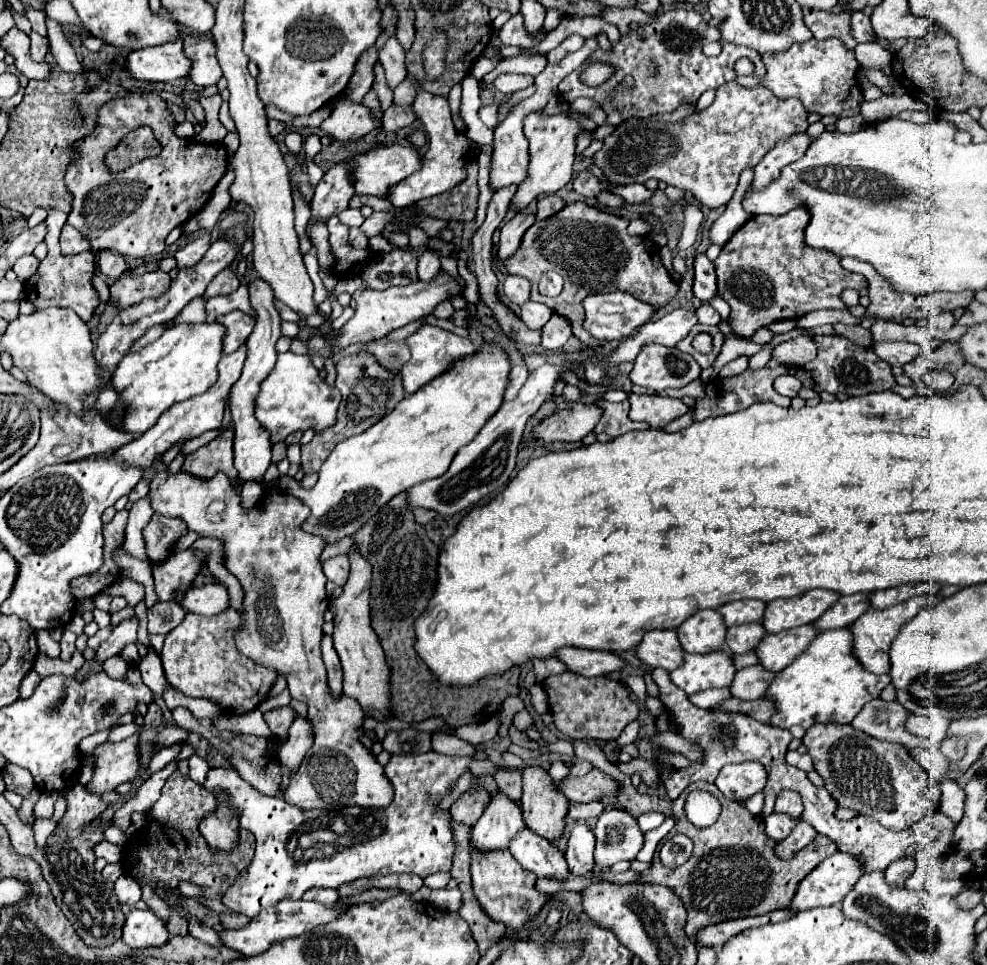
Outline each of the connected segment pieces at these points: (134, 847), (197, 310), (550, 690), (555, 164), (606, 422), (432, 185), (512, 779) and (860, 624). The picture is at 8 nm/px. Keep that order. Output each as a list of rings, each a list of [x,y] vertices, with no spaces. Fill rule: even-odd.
[[[174,771],[166,785],[162,787],[160,799],[152,805],[152,809],[146,813],[144,827],[140,829],[140,837],[130,839],[124,847],[124,867],[128,867],[128,873],[138,879],[140,883],[146,883],[154,889],[154,893],[166,903],[170,917],[166,921],[170,935],[188,935],[188,919],[180,915],[180,909],[198,921],[206,919],[206,913],[210,911],[204,903],[200,903],[194,897],[184,897],[180,893],[180,883],[188,881],[200,887],[206,901],[210,899],[222,899],[224,893],[236,883],[240,877],[240,871],[248,869],[254,857],[254,835],[246,829],[240,829],[240,841],[232,851],[212,851],[208,843],[204,841],[198,825],[200,821],[216,809],[216,799],[210,791],[206,791],[202,785],[194,783],[188,775],[182,775],[180,771]],[[164,883],[166,887],[158,887]],[[170,895],[176,895],[178,907],[172,907],[168,903]]]
[[[202,296],[190,301],[178,314],[171,325],[178,323],[203,323],[205,322],[205,299]]]
[[[570,671],[548,677],[542,687],[548,693],[550,713],[556,727],[572,739],[614,741],[622,729],[638,719],[638,705],[628,693],[628,687],[608,677],[582,677]]]
[[[540,113],[528,115],[524,119],[524,135],[530,141],[530,169],[528,169],[528,179],[520,183],[512,203],[516,205],[518,211],[522,211],[534,197],[540,193],[556,193],[562,189],[570,179],[572,179],[572,165],[574,165],[574,155],[576,155],[576,137],[582,131],[582,123],[570,115],[556,115],[542,119]]]
[[[597,397],[596,403],[602,405],[604,415],[602,415],[600,423],[596,425],[594,433],[608,433],[610,437],[618,437],[618,435],[624,435],[624,433],[634,431],[634,429],[648,429],[648,423],[636,423],[630,419],[628,416],[630,410],[628,400],[621,403],[611,403]]]
[[[416,87],[416,99],[414,99],[412,107],[414,107],[416,117],[422,121],[422,125],[430,137],[430,143],[434,143],[434,147],[428,147],[428,151],[424,153],[424,167],[420,171],[412,173],[404,181],[400,181],[388,189],[388,201],[394,207],[406,207],[424,197],[432,197],[432,195],[452,189],[456,183],[460,183],[460,179],[464,179],[464,163],[468,161],[468,155],[472,155],[472,147],[474,147],[474,143],[470,143],[466,139],[466,135],[456,133],[446,97],[432,95],[426,89]]]
[[[498,769],[494,773],[494,779],[500,787],[502,793],[506,793],[510,799],[520,799],[520,787],[522,787],[522,779],[520,779],[520,771],[506,771],[506,769]]]
[[[922,595],[922,597],[912,597],[904,603],[898,603],[894,607],[888,607],[888,609],[870,609],[866,611],[864,617],[856,619],[850,629],[854,633],[854,651],[856,651],[856,657],[862,661],[862,665],[876,673],[876,675],[882,675],[882,673],[888,673],[890,671],[890,647],[892,647],[892,641],[896,639],[898,631],[910,621],[916,617],[916,613],[920,613],[920,609],[932,605],[932,603],[938,603],[940,597],[928,597],[928,595]]]

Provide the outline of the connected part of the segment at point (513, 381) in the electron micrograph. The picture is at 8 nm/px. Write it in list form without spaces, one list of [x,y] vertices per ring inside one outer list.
[[[516,365],[512,369],[512,373],[510,373],[510,385],[508,385],[506,393],[504,393],[506,401],[510,401],[510,399],[514,399],[518,395],[518,391],[524,385],[526,379],[528,379],[528,367],[526,365]]]

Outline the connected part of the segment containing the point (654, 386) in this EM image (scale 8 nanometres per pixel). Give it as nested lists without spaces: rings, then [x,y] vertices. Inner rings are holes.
[[[648,345],[642,347],[638,357],[634,359],[634,369],[630,371],[630,381],[652,389],[656,393],[664,389],[680,389],[696,379],[700,379],[700,365],[692,355],[676,351],[674,347]]]

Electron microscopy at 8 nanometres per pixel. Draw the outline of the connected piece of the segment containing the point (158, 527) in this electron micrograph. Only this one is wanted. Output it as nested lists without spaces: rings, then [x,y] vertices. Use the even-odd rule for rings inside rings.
[[[154,515],[148,527],[144,529],[146,539],[146,553],[152,563],[164,561],[174,551],[174,541],[186,535],[188,529],[180,519],[166,519],[162,515]]]

